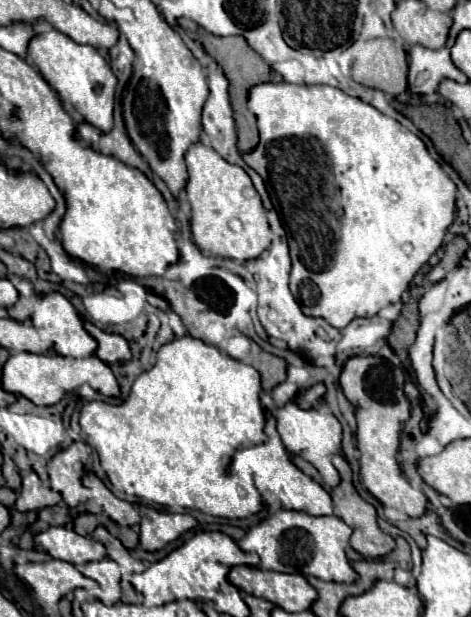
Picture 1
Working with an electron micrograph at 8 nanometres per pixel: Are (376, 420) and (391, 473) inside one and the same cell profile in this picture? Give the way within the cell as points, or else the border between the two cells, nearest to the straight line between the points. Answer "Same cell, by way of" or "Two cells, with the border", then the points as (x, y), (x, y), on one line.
Same cell, by way of (367, 432)

